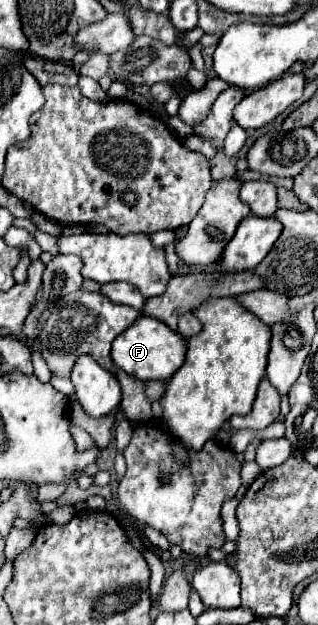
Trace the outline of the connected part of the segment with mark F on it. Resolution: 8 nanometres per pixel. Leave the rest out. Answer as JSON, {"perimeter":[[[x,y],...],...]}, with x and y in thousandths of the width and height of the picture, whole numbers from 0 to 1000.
{"perimeter":[[[437,504],[425,520],[412,520],[399,530],[387,530],[362,546],[349,558],[349,571],[374,590],[406,597],[412,603],[431,603],[443,610],[475,606],[531,606],[582,578],[588,562],[588,542],[569,539],[557,530],[531,526],[513,514],[494,514],[481,507]]]}

